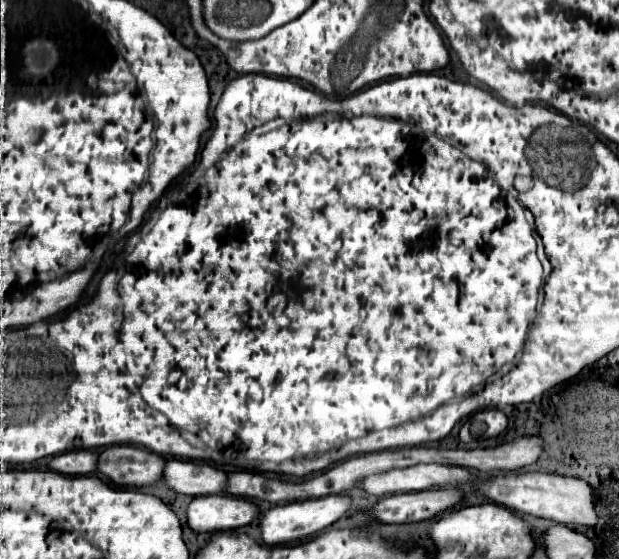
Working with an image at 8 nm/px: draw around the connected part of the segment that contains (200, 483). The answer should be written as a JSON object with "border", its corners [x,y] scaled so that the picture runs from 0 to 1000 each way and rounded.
{"border":[[[271,823],[265,841],[265,862],[288,884],[330,887],[355,884],[368,859],[368,844],[339,830]]]}

